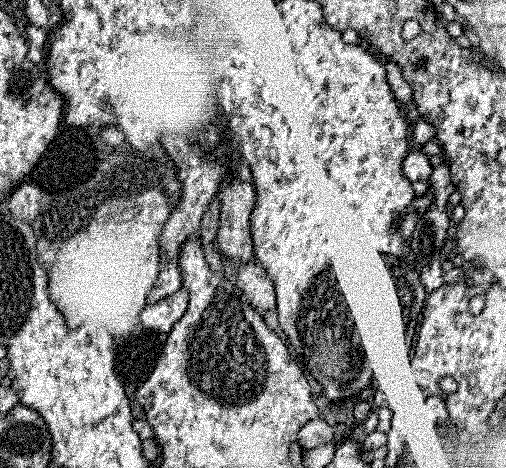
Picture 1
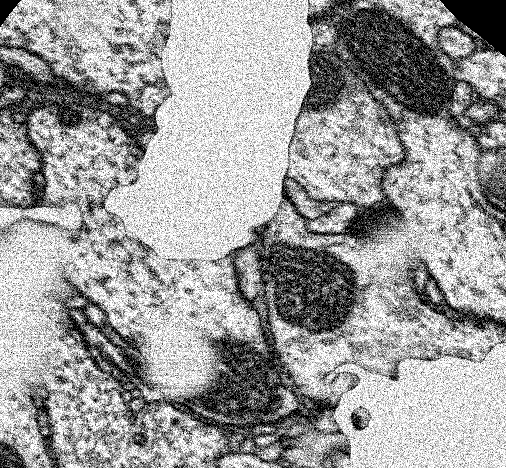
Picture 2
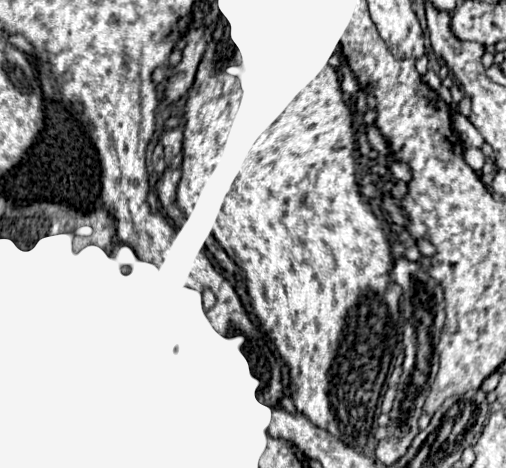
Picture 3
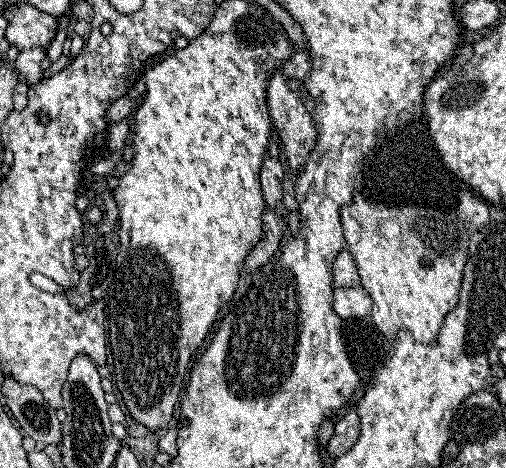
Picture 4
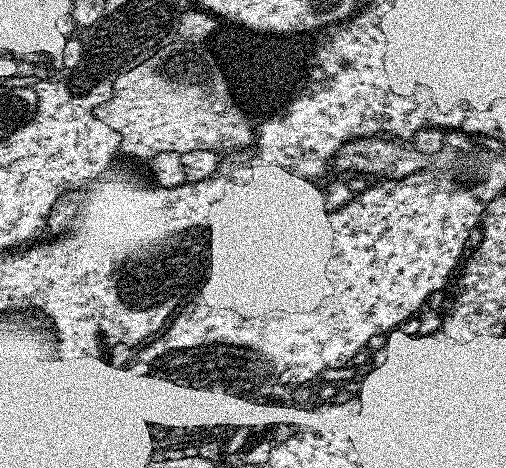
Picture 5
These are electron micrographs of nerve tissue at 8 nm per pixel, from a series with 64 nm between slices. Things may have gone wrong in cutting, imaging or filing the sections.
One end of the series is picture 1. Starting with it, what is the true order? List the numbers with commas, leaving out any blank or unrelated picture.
1, 2, 4, 5, 3

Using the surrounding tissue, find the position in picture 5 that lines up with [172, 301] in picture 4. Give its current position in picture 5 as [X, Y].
[220, 341]

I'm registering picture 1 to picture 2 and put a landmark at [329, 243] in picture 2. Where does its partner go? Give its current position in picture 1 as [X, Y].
[183, 331]

